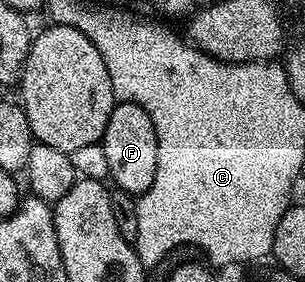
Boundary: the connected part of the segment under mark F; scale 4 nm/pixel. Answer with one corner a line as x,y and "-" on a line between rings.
117,102
107,120
100,145
107,156
108,177
113,180
112,185
116,189
140,196
147,192
147,188
151,188
157,167
157,134
143,107
134,102

